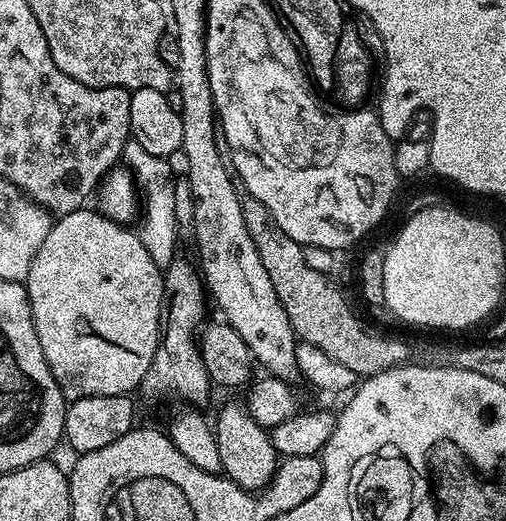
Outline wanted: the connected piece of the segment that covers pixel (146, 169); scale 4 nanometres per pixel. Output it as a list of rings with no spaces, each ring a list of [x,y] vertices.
[[[128,141],[125,144],[123,162],[126,167],[135,175],[135,186],[139,191],[139,198],[143,205],[139,210],[139,233],[143,248],[151,260],[161,271],[165,271],[173,262],[177,251],[177,230],[179,223],[175,214],[175,174],[173,174],[173,162],[168,158],[151,156],[151,152],[143,152],[135,141]]]

